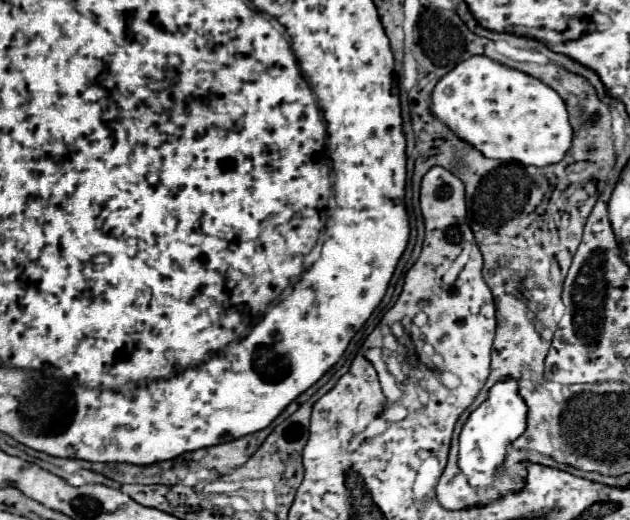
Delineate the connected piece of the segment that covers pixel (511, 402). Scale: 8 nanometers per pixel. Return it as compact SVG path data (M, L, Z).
M515 377L497 381L493 385L493 393L483 401L465 421L459 435L459 469L471 483L475 491L481 491L491 485L495 471L503 465L507 457L507 445L511 445L517 437L527 429L527 405L519 395L519 381Z

